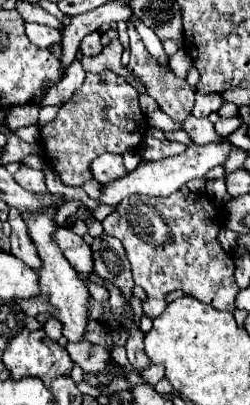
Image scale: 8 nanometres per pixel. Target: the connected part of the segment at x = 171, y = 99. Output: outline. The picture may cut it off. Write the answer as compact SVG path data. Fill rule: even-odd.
M128 25L128 35L130 35L130 53L132 53L132 55L130 55L130 63L128 63L128 71L146 87L146 93L156 99L156 103L160 105L160 109L162 109L166 115L170 115L170 119L172 119L174 123L182 125L184 119L192 113L194 93L196 93L196 91L186 83L186 79L178 79L176 75L170 75L170 71L168 71L164 65L160 65L158 59L152 57L152 55L146 51L146 47L144 47L144 43L142 43L142 39L140 39L140 35L138 35L138 31L136 31L134 25Z

